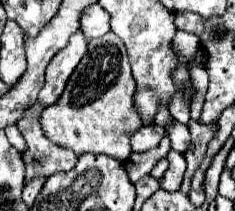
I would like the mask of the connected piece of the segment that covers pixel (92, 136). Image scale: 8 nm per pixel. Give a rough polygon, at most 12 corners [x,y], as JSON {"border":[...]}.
{"border":[[105,36],[43,110],[51,142],[123,162],[143,124],[125,46]]}

